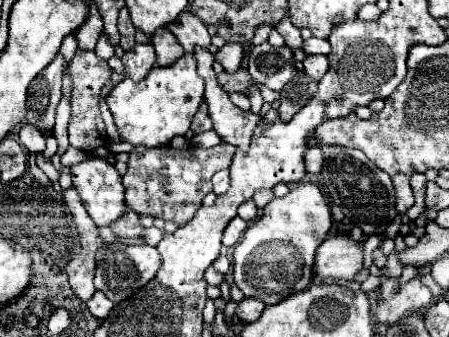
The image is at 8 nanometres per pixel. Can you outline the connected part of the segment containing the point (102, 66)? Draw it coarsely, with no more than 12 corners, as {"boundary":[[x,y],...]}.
{"boundary":[[78,49],[70,67],[70,145],[106,143],[98,109],[112,69]]}

